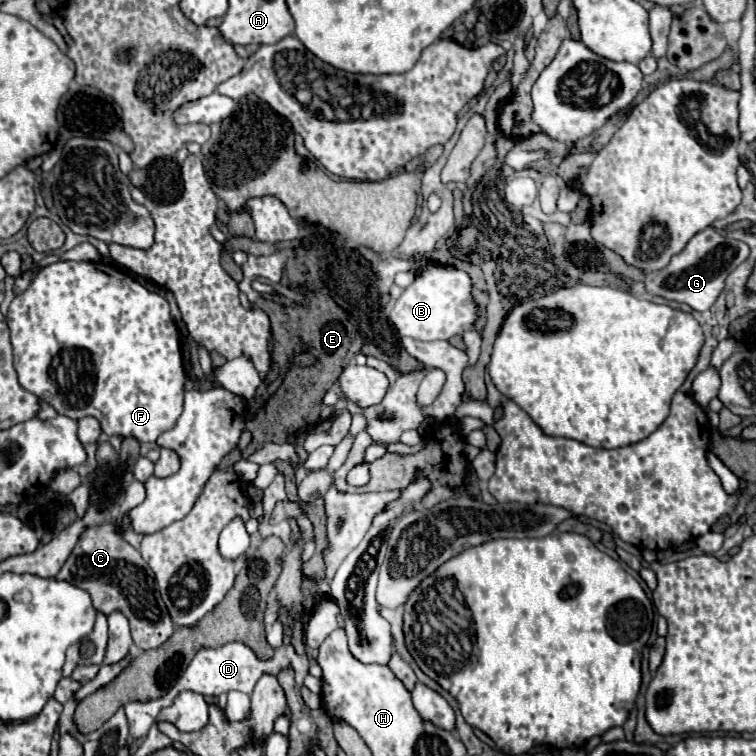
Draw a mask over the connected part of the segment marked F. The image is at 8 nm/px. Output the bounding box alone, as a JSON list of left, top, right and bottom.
[6,262,186,442]

